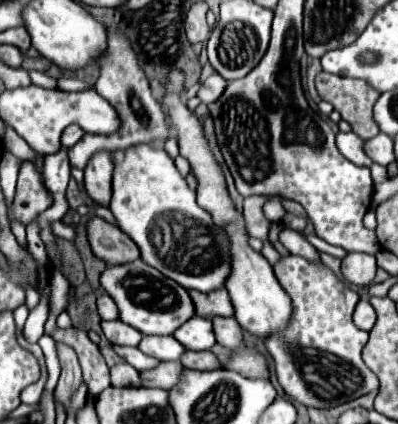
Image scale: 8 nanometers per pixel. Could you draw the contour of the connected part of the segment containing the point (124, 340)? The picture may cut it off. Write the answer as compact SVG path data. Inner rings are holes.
M116 319L116 321L102 321L102 331L104 331L106 339L112 345L138 347L138 343L142 341L142 333L138 329L134 329L134 327L128 327L120 319Z

